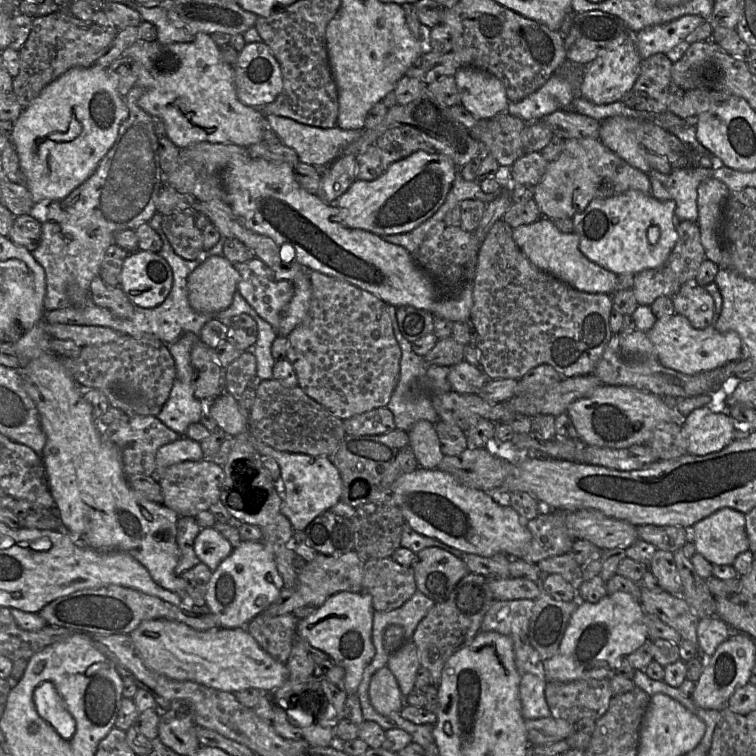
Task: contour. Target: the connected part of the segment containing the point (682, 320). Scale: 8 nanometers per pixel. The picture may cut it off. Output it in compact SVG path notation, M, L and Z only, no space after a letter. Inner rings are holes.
M677 313L657 319L647 334L659 362L666 368L687 375L713 370L749 358L748 349L736 332L721 333L714 326L697 329L685 316Z

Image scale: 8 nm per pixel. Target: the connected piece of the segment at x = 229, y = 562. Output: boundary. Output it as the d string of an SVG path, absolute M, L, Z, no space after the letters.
M242 541L234 548L230 556L224 559L213 571L206 594L206 605L215 615L221 628L232 629L246 627L275 602L284 588L283 578L278 571L274 556L264 541Z

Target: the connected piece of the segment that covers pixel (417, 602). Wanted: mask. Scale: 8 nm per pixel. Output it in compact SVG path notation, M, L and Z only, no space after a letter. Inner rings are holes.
M417 590L401 607L386 612L386 623L389 626L400 625L404 630L405 642L411 641L417 625L435 603L432 599Z

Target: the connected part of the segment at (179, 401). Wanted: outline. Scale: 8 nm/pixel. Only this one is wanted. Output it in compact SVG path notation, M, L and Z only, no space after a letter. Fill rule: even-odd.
M187 332L168 345L175 361L176 380L156 418L180 435L185 435L190 424L200 421L205 406L203 401L195 397L192 386L191 350L198 340L197 335Z

